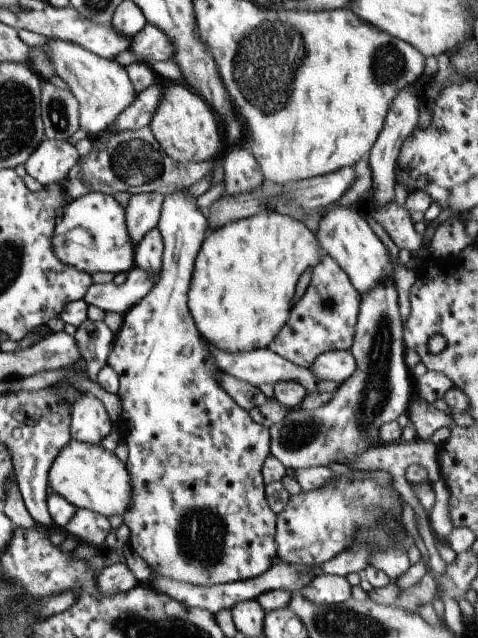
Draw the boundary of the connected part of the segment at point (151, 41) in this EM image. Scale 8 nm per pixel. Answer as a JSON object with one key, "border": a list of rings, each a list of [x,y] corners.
{"border":[[[146,24],[141,32],[130,40],[129,52],[137,58],[147,58],[151,60],[168,60],[173,59],[175,48],[169,42],[167,34],[159,30],[157,26]]]}

